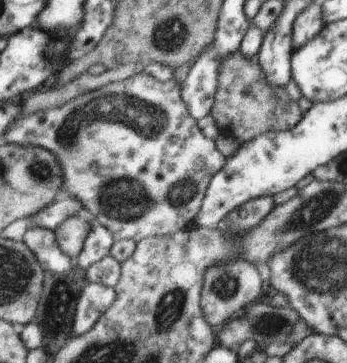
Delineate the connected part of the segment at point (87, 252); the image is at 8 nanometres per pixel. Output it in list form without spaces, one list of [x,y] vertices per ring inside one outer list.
[[[94,219],[90,222],[90,233],[88,233],[87,241],[83,245],[83,252],[76,257],[73,263],[78,263],[80,269],[86,271],[88,267],[92,267],[94,263],[98,263],[100,259],[110,254],[110,249],[114,243],[114,235],[112,231],[108,231],[106,227],[99,225]]]

